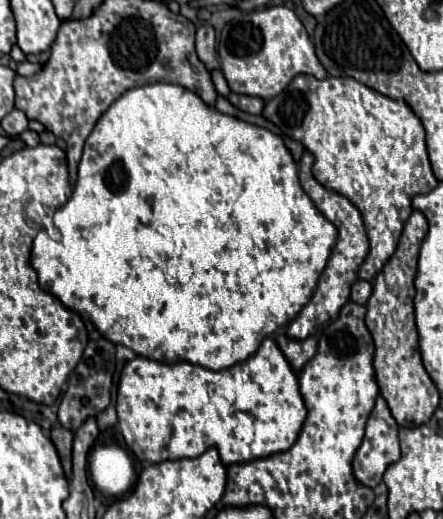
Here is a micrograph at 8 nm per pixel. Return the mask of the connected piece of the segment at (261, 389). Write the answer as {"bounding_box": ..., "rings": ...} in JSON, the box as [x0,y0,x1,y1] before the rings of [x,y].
{"bounding_box":[117,338,307,464],"rings":[[[265,338],[249,360],[219,372],[189,362],[163,364],[143,356],[133,358],[121,372],[117,416],[125,444],[139,460],[195,458],[207,448],[217,448],[223,464],[235,464],[291,448],[307,408],[295,370],[275,340]]]}

